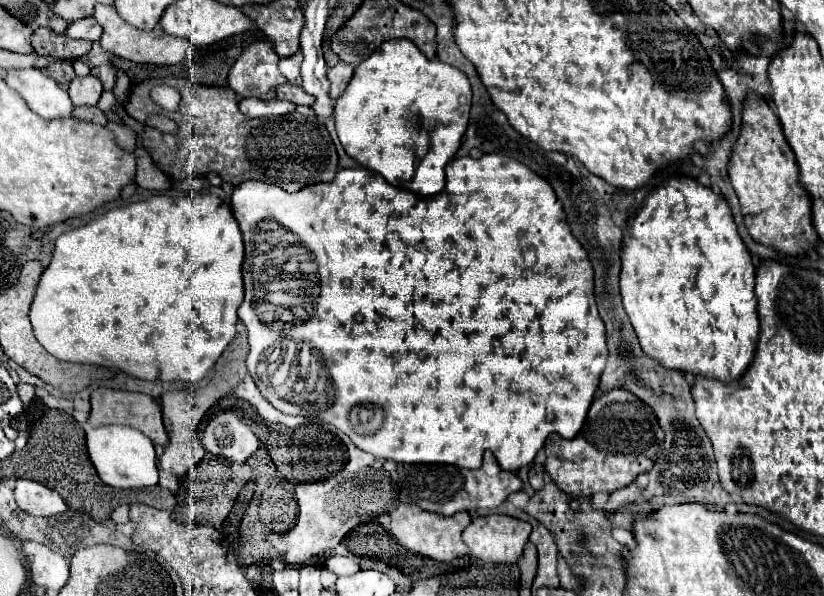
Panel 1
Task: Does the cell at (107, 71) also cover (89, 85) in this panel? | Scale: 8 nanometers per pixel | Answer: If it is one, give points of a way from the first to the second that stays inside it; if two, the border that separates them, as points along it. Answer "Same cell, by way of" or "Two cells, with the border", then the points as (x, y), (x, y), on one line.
Two cells, with the border (91, 75), (96, 76), (96, 78), (100, 79), (100, 82), (103, 86), (103, 90)

